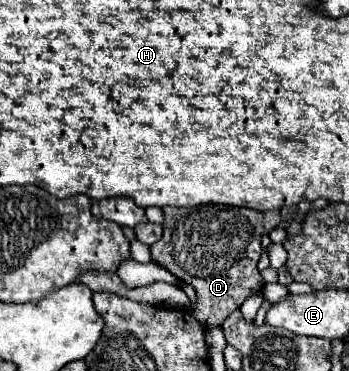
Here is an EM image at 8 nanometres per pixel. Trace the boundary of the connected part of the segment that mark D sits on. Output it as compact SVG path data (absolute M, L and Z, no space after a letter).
M165 206L163 212L163 238L151 246L153 262L195 288L197 302L191 304L195 320L207 328L221 326L223 318L239 310L249 296L261 292L265 284L257 270L263 254L261 236L279 226L281 214L277 210L257 212L235 206Z

